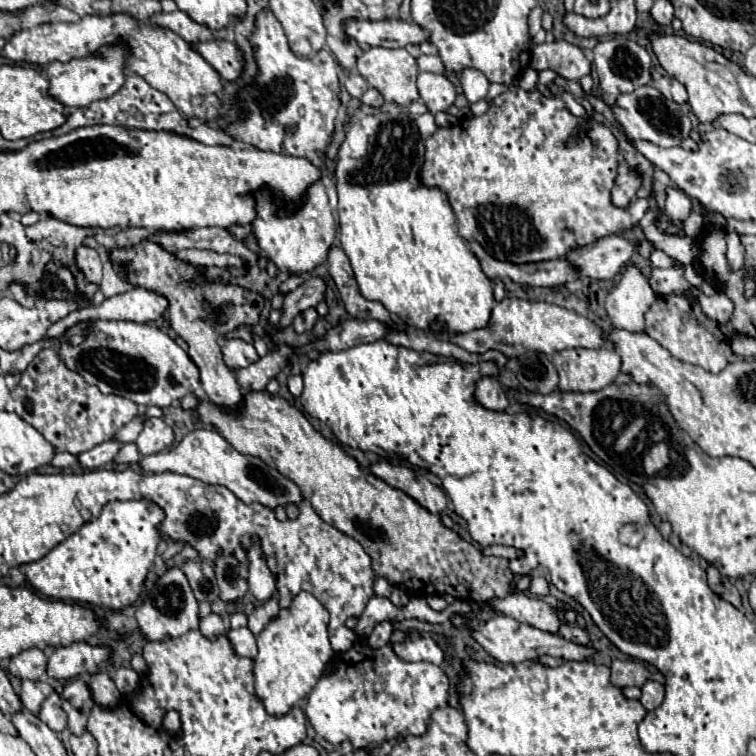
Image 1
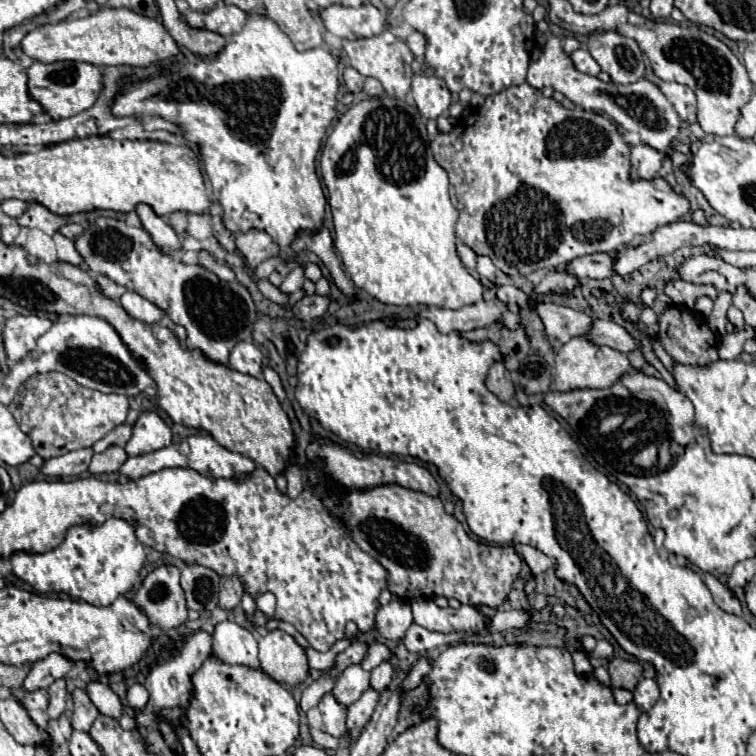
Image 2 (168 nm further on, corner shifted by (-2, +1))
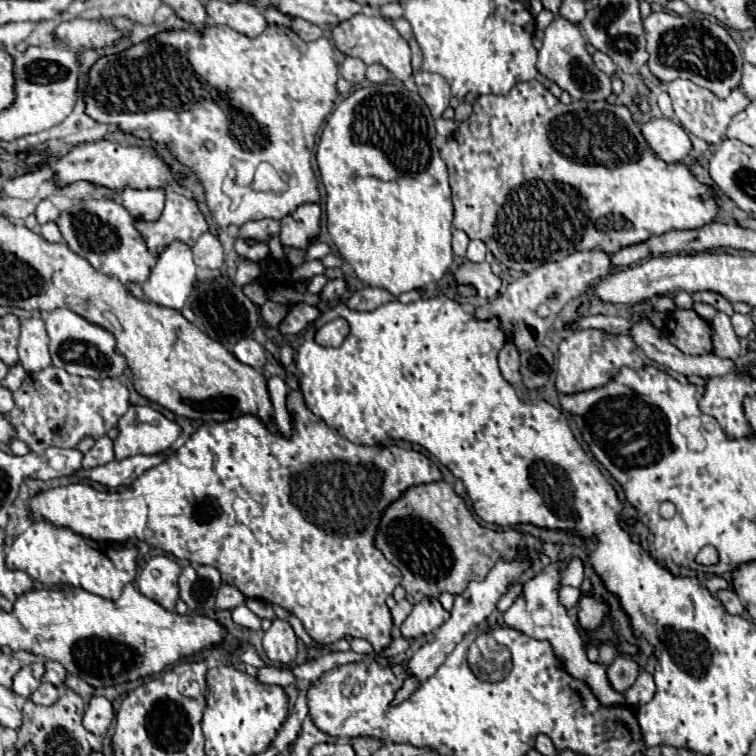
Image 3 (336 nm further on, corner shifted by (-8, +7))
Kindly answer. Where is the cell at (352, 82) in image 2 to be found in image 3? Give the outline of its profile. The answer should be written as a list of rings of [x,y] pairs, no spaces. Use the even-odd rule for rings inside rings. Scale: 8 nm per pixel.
[[[346,57],[340,67],[340,75],[350,83],[362,83],[366,79],[366,65],[358,57]]]

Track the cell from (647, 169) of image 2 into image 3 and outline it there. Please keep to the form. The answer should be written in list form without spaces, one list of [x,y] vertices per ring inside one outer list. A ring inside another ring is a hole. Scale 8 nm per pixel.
[[[654,117],[642,123],[642,135],[648,145],[662,161],[682,161],[690,151],[692,143],[688,133],[668,117]]]

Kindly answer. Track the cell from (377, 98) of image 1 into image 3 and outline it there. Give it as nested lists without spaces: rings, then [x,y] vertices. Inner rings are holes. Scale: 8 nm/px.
[[[374,63],[374,65],[370,65],[370,67],[366,69],[366,79],[372,81],[372,83],[386,83],[386,81],[390,79],[390,73],[388,73],[382,65]]]

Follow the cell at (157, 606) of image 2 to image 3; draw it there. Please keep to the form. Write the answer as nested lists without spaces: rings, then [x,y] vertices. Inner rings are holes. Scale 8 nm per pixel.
[[[160,555],[152,557],[144,565],[136,583],[142,595],[156,601],[164,609],[174,611],[178,601],[178,575],[180,575],[180,565],[170,557]]]

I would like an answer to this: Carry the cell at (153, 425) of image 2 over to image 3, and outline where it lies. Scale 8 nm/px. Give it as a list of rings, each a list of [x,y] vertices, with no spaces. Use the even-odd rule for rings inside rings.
[[[130,405],[128,413],[118,421],[118,431],[118,437],[114,439],[116,461],[140,453],[166,453],[178,439],[180,425],[148,405]]]

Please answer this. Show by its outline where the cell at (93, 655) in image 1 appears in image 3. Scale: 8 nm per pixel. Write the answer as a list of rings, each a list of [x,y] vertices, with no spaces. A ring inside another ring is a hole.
[[[32,663],[32,665],[26,665],[22,667],[16,675],[14,675],[14,681],[12,681],[12,691],[16,695],[22,695],[22,697],[30,697],[32,691],[38,689],[40,681],[42,681],[42,675],[44,675],[44,667],[42,663]]]

